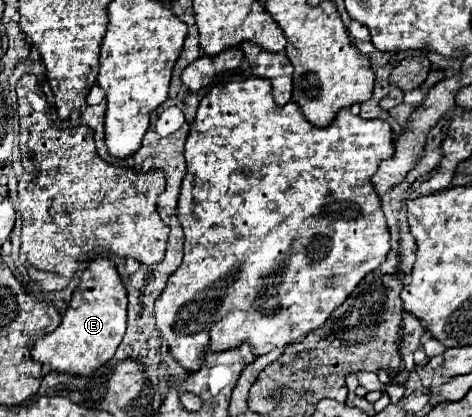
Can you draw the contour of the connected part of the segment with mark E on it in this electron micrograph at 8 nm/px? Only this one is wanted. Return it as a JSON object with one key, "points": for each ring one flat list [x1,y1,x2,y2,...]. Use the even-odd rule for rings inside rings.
{"points":[[106,257,94,259,82,273,76,291,62,317,62,325,36,341,32,359,46,369,66,375,90,375,108,363,126,331,126,289,118,277,116,263]]}

